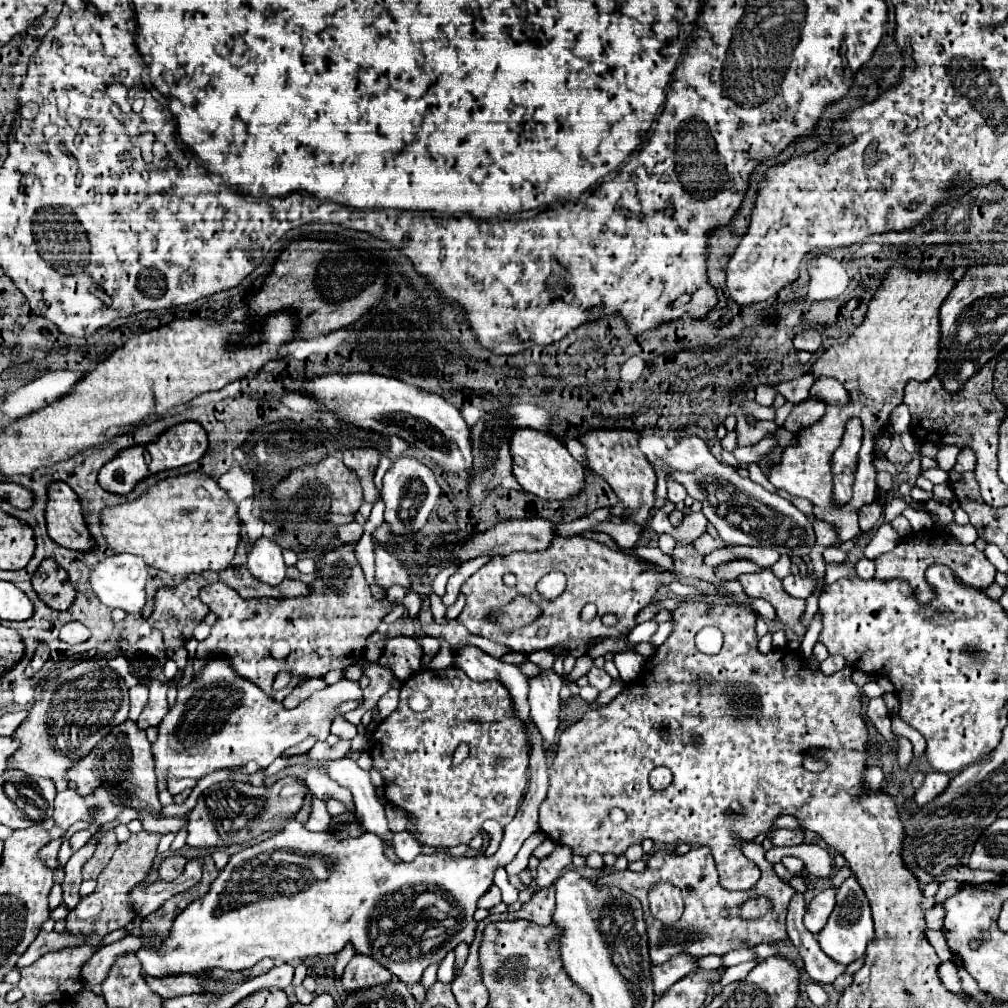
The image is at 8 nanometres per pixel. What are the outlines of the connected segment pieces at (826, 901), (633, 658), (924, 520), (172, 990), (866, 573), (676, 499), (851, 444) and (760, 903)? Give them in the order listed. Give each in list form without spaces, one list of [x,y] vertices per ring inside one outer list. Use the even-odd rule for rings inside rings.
[[[824,889],[810,901],[804,917],[804,925],[810,933],[820,933],[822,925],[826,925],[826,917],[830,917],[834,909],[834,893],[834,889]]]
[[[628,641],[628,649],[620,651],[614,655],[614,663],[620,671],[620,677],[624,683],[630,683],[638,677],[638,673],[642,673],[642,665],[644,665],[644,657],[634,649],[636,645]]]
[[[906,507],[906,509],[902,511],[902,515],[910,521],[910,525],[912,525],[914,531],[928,531],[928,529],[932,527],[932,519],[930,519],[930,515],[924,513],[924,511],[914,511],[912,507]]]
[[[184,975],[184,977],[164,977],[162,981],[154,981],[152,977],[146,977],[146,983],[154,993],[158,993],[164,999],[174,999],[180,995],[190,995],[190,993],[204,993],[206,989],[200,985],[198,977],[194,975]]]
[[[860,559],[860,561],[856,563],[856,573],[858,573],[858,577],[862,577],[862,579],[874,577],[874,573],[876,573],[874,561],[870,561],[870,559]]]
[[[676,481],[668,483],[668,501],[670,503],[680,503],[686,499],[686,489],[682,489],[682,485],[678,485]]]
[[[850,419],[840,447],[832,457],[832,475],[834,475],[834,497],[838,503],[846,503],[852,497],[852,481],[858,465],[858,451],[862,445],[862,423]]]
[[[760,897],[758,901],[746,901],[746,905],[742,905],[742,917],[746,919],[762,917],[762,913],[766,913],[766,905],[768,901],[764,897]]]

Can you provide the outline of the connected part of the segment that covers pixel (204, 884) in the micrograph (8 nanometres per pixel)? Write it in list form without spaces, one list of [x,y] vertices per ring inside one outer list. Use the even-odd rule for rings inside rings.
[[[204,855],[204,857],[198,857],[204,861],[204,875],[200,879],[198,885],[194,885],[192,889],[184,891],[184,893],[178,893],[176,897],[172,897],[164,907],[160,907],[158,911],[150,913],[144,921],[142,921],[142,935],[146,939],[152,939],[152,943],[156,941],[156,945],[166,937],[166,933],[170,933],[170,925],[174,923],[176,915],[180,911],[184,911],[192,901],[204,897],[208,891],[210,891],[210,885],[212,881],[218,877],[218,869],[214,867],[214,861],[210,855]]]

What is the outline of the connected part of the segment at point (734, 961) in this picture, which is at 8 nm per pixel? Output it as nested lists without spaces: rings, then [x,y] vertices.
[[[737,949],[722,956],[722,963],[725,967],[737,965],[742,962],[757,959],[758,956],[752,949]]]

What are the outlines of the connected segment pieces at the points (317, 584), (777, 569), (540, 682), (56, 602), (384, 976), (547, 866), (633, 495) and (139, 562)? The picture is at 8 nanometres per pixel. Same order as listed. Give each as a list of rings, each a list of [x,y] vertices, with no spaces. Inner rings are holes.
[[[344,545],[336,551],[324,553],[318,559],[316,581],[312,583],[312,595],[294,599],[242,599],[232,587],[224,583],[206,585],[200,591],[200,599],[218,615],[208,639],[198,643],[198,655],[194,659],[194,671],[206,663],[210,651],[224,651],[230,657],[230,665],[242,677],[254,681],[266,695],[282,701],[290,689],[298,683],[300,675],[324,677],[332,669],[346,669],[360,663],[366,647],[366,639],[376,631],[382,617],[392,609],[388,601],[376,601],[364,579],[364,573],[356,561],[354,547]],[[328,583],[334,583],[342,595],[336,595]],[[284,639],[290,643],[290,655],[286,659],[274,659],[270,647],[274,641]],[[280,671],[292,675],[290,683],[282,691],[274,691],[274,679]]]
[[[781,555],[780,559],[778,559],[778,563],[774,563],[770,569],[772,569],[772,573],[778,577],[778,579],[782,579],[784,575],[788,575],[790,573],[790,557],[787,555]]]
[[[544,669],[542,675],[530,679],[530,715],[538,731],[542,733],[544,741],[551,744],[546,751],[548,763],[551,762],[551,752],[554,748],[554,737],[560,725],[560,689],[564,681],[552,671]]]
[[[60,567],[54,569],[50,585],[34,583],[34,587],[36,587],[36,593],[42,597],[42,601],[48,607],[56,609],[56,611],[66,611],[74,603],[74,599],[76,599],[76,589],[70,583],[68,573],[64,569],[60,569]]]
[[[358,955],[352,957],[342,975],[344,993],[356,993],[376,985],[386,985],[390,981],[392,973],[388,969],[382,969],[382,965],[370,961],[370,957],[358,957]]]
[[[556,845],[554,853],[540,859],[538,863],[538,875],[536,875],[538,887],[552,885],[560,877],[560,873],[570,865],[570,861],[572,861],[570,849],[566,849],[566,845]]]
[[[598,429],[588,431],[580,437],[582,445],[586,447],[586,457],[590,463],[590,469],[608,481],[608,485],[614,489],[618,499],[624,505],[624,519],[630,519],[632,523],[644,527],[644,521],[648,521],[650,511],[654,509],[656,501],[656,473],[650,465],[650,461],[644,457],[644,453],[638,447],[640,435],[636,431],[628,429]]]
[[[112,555],[106,557],[98,567],[90,573],[90,585],[100,601],[110,609],[124,609],[126,613],[140,613],[146,605],[146,579],[148,565],[144,559],[134,555]]]

